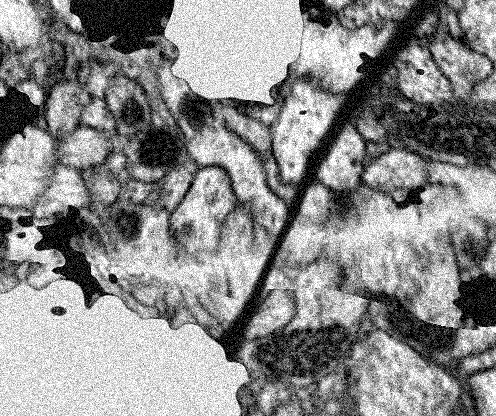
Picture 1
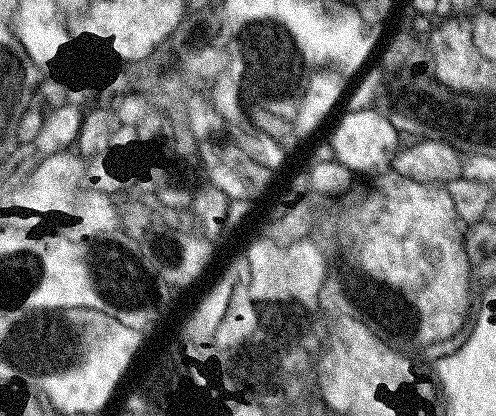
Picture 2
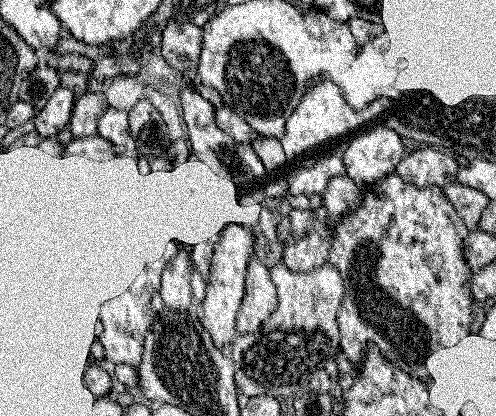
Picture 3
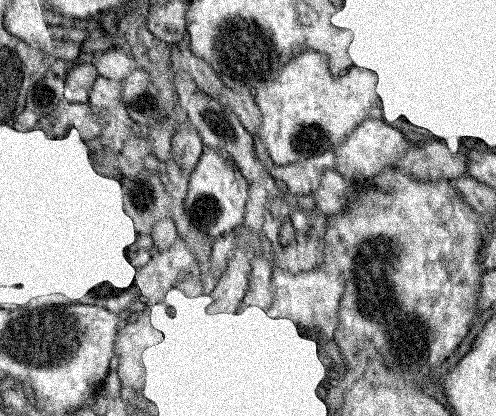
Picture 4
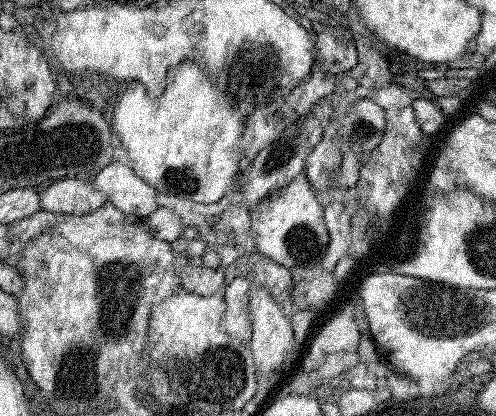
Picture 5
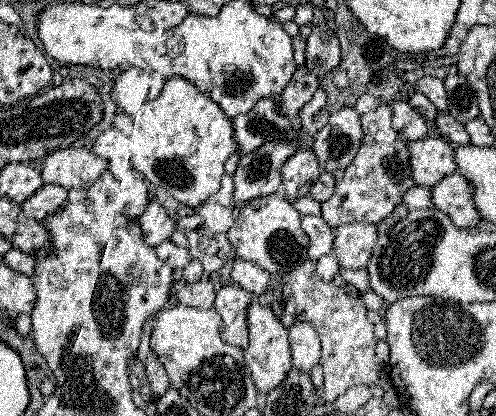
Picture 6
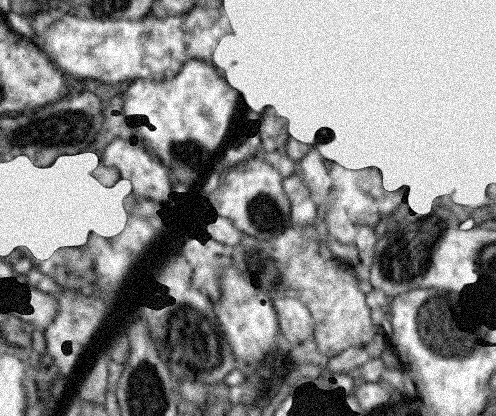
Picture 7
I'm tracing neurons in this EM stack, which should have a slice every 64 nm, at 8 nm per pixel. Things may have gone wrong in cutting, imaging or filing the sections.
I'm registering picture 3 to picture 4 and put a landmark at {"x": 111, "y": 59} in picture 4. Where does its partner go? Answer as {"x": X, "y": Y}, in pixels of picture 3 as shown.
{"x": 121, "y": 88}

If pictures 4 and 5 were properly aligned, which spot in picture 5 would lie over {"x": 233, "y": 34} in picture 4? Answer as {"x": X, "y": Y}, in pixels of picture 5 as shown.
{"x": 266, "y": 54}

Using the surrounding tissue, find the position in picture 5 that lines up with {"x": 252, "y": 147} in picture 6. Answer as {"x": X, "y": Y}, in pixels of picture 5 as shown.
{"x": 271, "y": 139}

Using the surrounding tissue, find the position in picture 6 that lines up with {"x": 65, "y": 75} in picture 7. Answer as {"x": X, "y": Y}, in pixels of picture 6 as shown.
{"x": 54, "y": 64}

